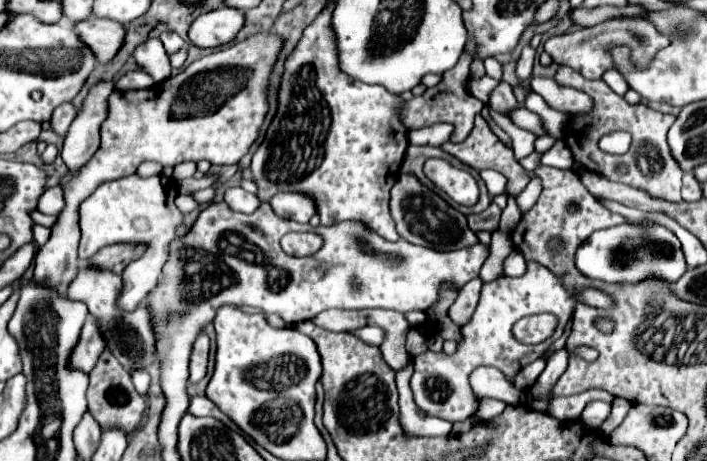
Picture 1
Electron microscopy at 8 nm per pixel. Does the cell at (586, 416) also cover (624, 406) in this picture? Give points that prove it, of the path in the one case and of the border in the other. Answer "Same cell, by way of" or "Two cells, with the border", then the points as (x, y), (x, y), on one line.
Two cells, with the border (597, 431), (609, 417), (611, 404)

